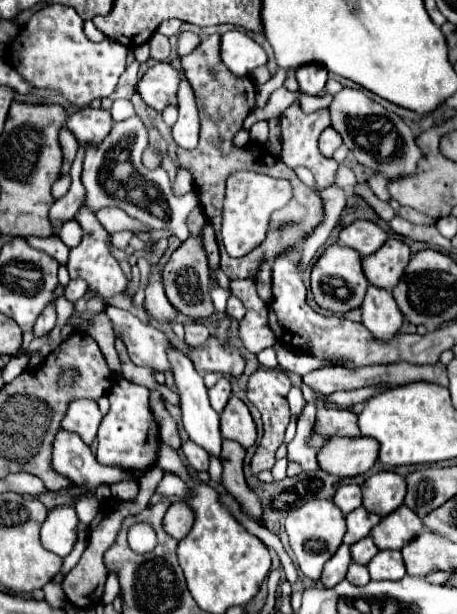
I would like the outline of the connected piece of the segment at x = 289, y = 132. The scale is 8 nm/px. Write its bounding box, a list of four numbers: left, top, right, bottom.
[281,102,337,192]

